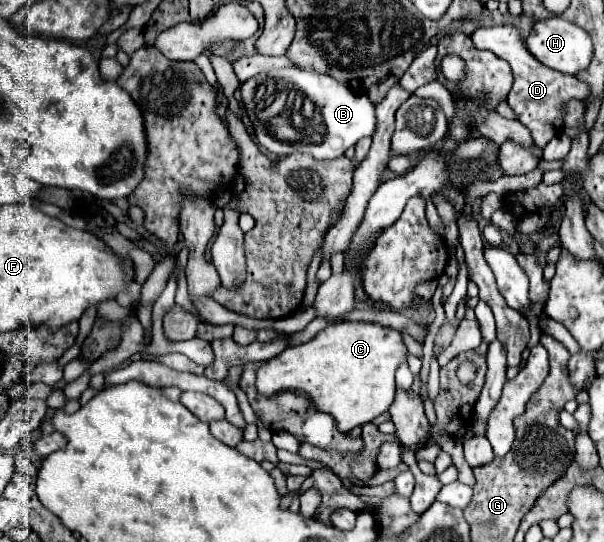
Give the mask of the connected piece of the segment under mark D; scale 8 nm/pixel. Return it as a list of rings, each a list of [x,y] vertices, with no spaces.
[[[514,25],[480,27],[474,31],[472,39],[478,49],[488,49],[488,51],[496,53],[500,59],[510,63],[512,73],[514,73],[514,85],[508,93],[508,105],[512,107],[516,119],[528,127],[536,147],[544,149],[554,135],[562,133],[562,123],[564,123],[568,101],[588,99],[588,85],[580,83],[580,79],[576,79],[572,75],[558,73],[558,71],[542,65],[532,53],[526,51],[526,45],[520,39],[520,33]]]

